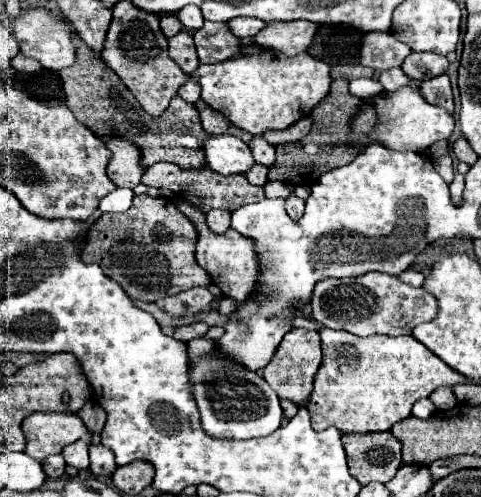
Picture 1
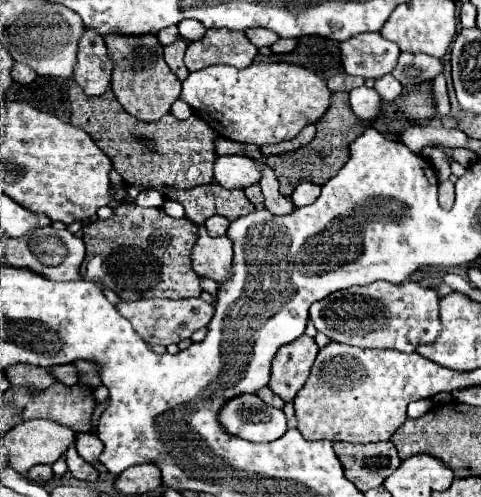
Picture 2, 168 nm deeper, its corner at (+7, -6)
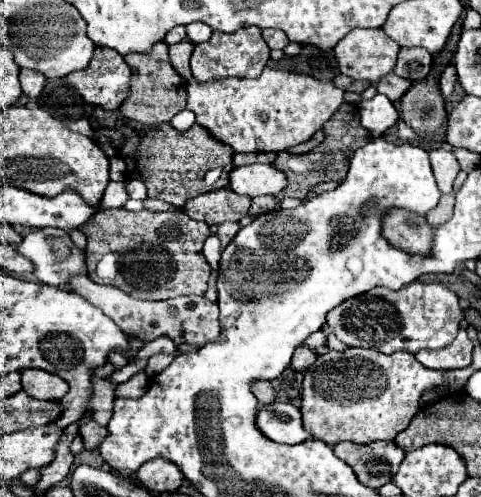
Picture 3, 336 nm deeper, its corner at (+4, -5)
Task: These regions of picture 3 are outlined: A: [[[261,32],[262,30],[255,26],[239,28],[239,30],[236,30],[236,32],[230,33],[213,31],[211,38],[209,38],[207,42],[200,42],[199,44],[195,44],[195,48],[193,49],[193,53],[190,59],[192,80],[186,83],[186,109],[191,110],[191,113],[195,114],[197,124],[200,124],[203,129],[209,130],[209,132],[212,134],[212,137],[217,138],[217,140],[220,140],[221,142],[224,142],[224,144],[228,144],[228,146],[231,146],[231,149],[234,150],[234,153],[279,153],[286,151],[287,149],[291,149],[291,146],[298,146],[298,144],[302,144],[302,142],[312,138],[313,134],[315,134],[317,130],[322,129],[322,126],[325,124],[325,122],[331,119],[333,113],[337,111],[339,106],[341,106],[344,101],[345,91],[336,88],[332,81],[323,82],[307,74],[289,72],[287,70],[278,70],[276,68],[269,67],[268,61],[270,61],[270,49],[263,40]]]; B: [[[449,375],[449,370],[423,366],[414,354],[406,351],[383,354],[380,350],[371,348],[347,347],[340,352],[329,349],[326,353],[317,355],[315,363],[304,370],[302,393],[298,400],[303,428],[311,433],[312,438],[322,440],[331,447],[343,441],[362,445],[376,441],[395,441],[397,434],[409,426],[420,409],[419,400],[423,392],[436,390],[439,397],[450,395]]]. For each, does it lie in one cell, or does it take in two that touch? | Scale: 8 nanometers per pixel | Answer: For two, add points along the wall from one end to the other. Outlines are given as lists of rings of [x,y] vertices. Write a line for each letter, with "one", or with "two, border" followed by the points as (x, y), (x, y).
A: two, border (267, 64), (258, 76), (252, 78), (227, 76), (204, 81), (192, 79)
B: one

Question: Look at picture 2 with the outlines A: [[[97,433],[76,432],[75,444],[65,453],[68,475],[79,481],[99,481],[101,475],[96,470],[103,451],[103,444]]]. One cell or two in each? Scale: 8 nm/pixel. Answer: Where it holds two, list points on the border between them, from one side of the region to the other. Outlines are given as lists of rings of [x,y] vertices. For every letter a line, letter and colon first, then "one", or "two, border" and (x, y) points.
A: two, border (74, 445), (75, 450), (86, 461), (97, 467)

